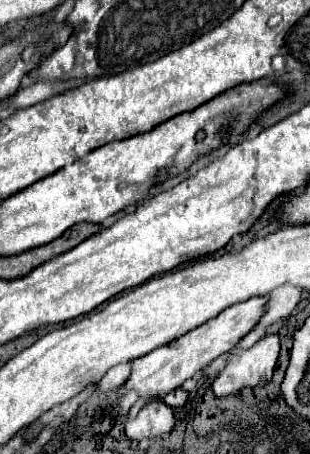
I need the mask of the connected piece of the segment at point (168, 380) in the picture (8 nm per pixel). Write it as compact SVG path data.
M252 297L244 303L236 303L228 309L224 309L218 317L202 323L200 327L172 339L170 343L150 351L148 355L142 355L142 357L130 361L132 373L122 389L136 391L140 399L152 401L152 399L158 399L158 397L170 393L172 389L182 387L182 383L186 379L204 371L204 367L210 365L222 353L228 353L258 323L258 319L264 315L264 303L266 303L266 297Z

